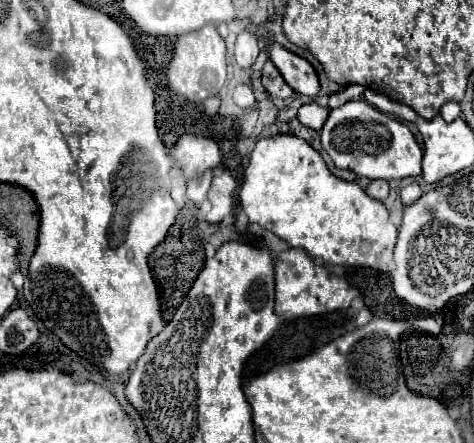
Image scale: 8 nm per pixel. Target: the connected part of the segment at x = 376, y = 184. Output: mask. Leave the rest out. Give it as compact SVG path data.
M372 180L368 184L368 188L366 188L366 194L370 198L376 198L376 200L386 200L386 196L388 196L388 182L384 182L384 180Z

